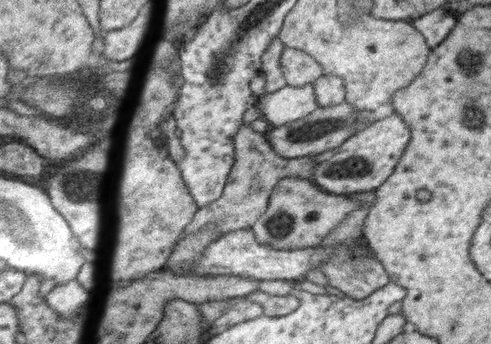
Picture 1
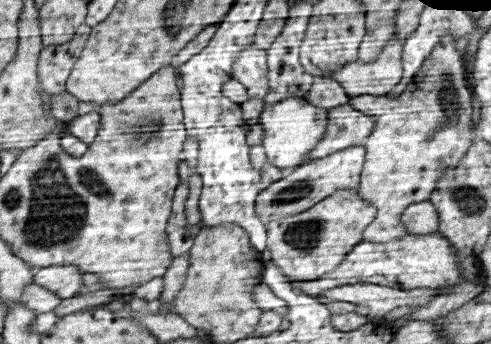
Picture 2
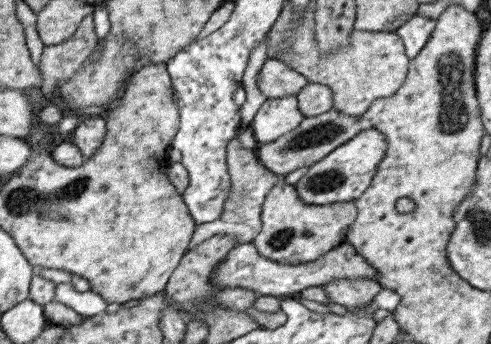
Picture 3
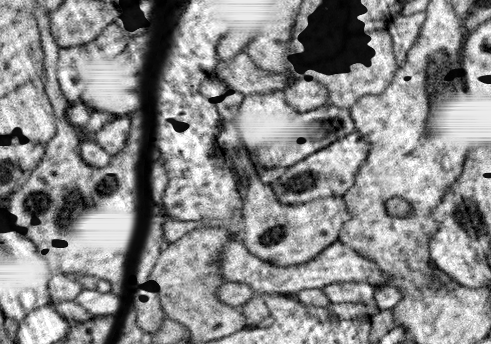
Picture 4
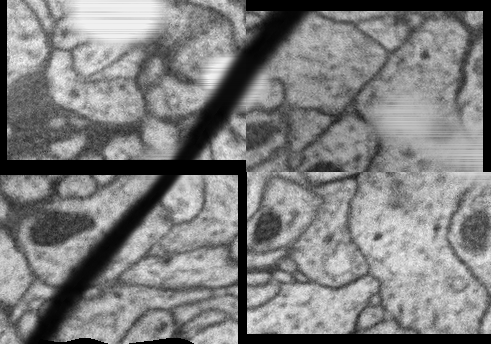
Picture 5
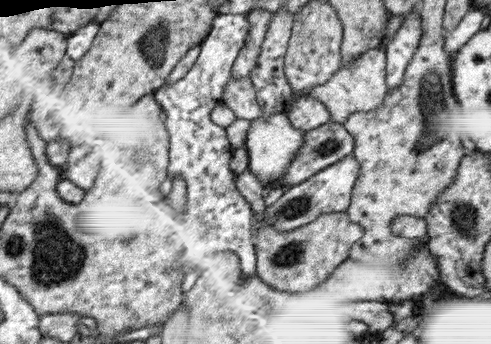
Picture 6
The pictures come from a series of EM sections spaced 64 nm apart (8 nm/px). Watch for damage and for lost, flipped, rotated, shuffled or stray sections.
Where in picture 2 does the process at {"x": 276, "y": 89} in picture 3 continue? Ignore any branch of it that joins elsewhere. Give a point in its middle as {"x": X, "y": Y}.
{"x": 250, "y": 69}

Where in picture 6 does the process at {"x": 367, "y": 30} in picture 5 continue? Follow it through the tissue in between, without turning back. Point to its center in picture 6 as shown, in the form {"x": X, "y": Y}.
{"x": 400, "y": 50}

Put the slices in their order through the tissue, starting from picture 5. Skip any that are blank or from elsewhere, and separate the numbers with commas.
5, 1, 3, 4, 6, 2

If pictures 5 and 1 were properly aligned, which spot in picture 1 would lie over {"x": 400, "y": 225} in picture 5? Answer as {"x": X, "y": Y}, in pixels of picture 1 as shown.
{"x": 427, "y": 237}

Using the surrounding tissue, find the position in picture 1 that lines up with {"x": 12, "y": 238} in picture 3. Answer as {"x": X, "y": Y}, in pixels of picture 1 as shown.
{"x": 69, "y": 222}

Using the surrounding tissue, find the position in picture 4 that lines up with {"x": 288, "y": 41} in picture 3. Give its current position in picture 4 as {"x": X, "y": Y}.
{"x": 270, "y": 39}

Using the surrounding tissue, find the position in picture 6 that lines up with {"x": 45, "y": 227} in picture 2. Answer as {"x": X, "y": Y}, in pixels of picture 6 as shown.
{"x": 48, "y": 272}

